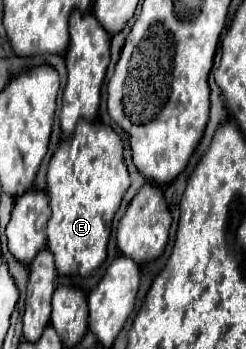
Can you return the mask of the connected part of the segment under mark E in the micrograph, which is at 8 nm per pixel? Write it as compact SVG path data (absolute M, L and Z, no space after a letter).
M79 121L75 134L61 142L49 162L47 194L53 216L47 224L47 246L55 256L55 268L63 276L89 276L107 258L107 240L111 232L113 216L121 204L125 190L129 188L129 174L123 162L123 142L119 134L101 122Z

